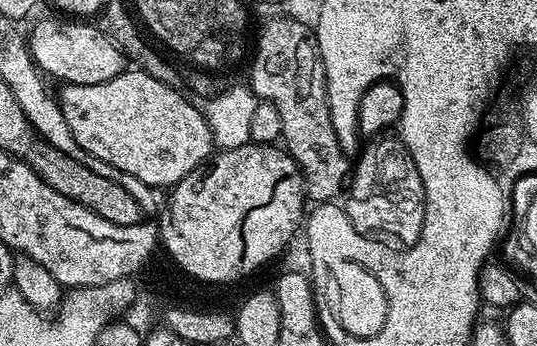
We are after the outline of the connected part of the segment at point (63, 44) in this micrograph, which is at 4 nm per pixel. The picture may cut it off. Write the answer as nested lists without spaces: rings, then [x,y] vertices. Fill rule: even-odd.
[[[77,19],[61,20],[41,21],[34,27],[33,34],[28,34],[29,54],[33,56],[33,62],[42,74],[50,78],[58,77],[58,82],[66,85],[116,82],[117,76],[127,66],[127,58],[119,51],[119,47],[115,47],[111,39],[102,35],[96,24],[82,23]]]

